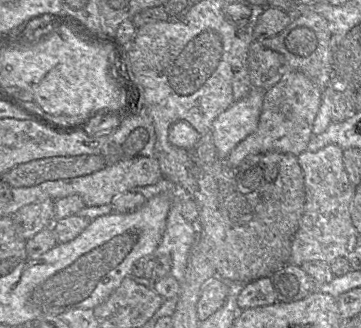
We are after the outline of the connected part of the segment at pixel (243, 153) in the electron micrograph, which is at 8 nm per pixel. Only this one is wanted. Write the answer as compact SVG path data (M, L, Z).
M301 72L285 74L264 95L256 130L230 152L226 163L236 167L250 155L282 152L298 156L307 149L313 136L312 127L321 104L322 90Z

